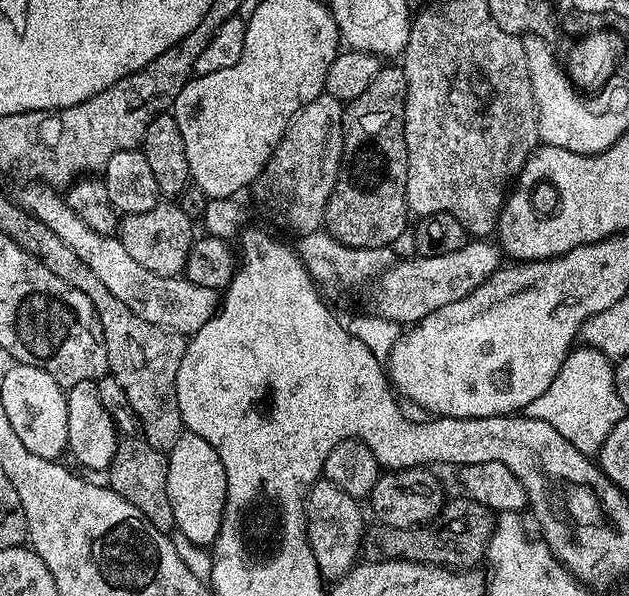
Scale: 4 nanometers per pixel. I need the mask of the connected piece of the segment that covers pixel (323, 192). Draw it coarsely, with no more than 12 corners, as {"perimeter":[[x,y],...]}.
{"perimeter":[[305,104],[253,184],[298,237],[323,227],[343,159],[344,104]]}

